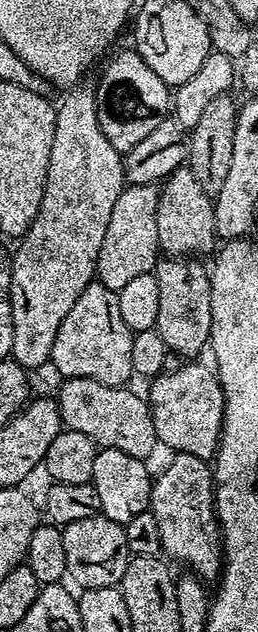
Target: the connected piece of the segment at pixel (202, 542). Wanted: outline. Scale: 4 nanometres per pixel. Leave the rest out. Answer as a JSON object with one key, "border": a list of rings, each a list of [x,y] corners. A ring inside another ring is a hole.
{"border":[[[178,453],[172,459],[174,461],[161,474],[156,474],[151,502],[151,512],[159,523],[164,556],[174,562],[182,561],[186,570],[192,571],[201,579],[220,578],[223,568],[223,538],[210,462],[190,453]]]}

